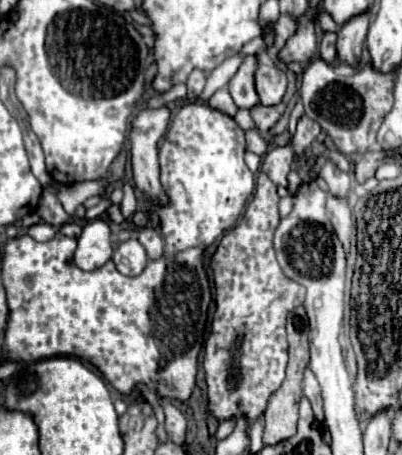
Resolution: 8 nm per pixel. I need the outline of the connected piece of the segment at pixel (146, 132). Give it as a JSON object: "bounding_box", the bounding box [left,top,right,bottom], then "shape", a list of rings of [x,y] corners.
{"bounding_box":[129,107,169,207],"shape":[[[159,107],[159,109],[145,109],[141,111],[133,123],[131,123],[131,133],[129,133],[129,143],[131,143],[131,163],[133,163],[133,181],[135,187],[141,189],[155,205],[163,207],[169,203],[161,183],[159,183],[159,159],[157,159],[157,141],[165,135],[169,125],[169,109]]]}

